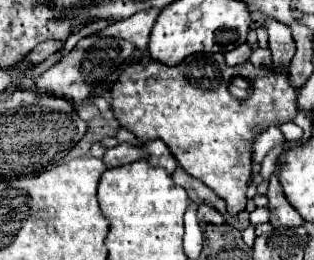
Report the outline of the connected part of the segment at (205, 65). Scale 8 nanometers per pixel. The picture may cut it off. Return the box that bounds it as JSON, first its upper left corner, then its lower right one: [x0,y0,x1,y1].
[111,53,297,215]

